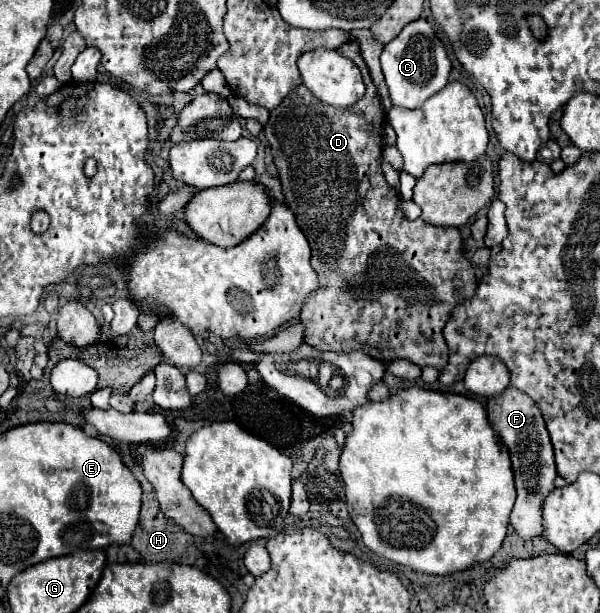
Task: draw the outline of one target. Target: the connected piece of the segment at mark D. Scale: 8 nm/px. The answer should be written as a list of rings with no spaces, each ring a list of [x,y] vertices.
[[[346,41],[344,45],[338,47],[338,53],[348,57],[348,59],[352,59],[356,63],[356,67],[360,67],[362,79],[364,79],[364,85],[366,85],[364,97],[358,99],[358,103],[354,103],[352,107],[348,107],[348,111],[354,113],[354,115],[338,115],[338,107],[330,107],[330,105],[318,103],[318,99],[312,95],[312,91],[306,85],[298,85],[292,93],[288,93],[284,97],[284,101],[276,109],[270,111],[270,119],[264,125],[264,135],[266,135],[268,143],[270,143],[274,165],[278,167],[278,177],[280,177],[280,183],[282,183],[282,193],[284,193],[286,205],[292,209],[300,229],[306,233],[306,239],[308,239],[308,243],[312,247],[312,267],[318,273],[318,281],[320,281],[318,289],[308,295],[308,299],[304,301],[302,311],[300,311],[300,321],[306,325],[304,341],[310,343],[312,347],[316,347],[318,351],[366,351],[368,355],[372,355],[374,359],[380,359],[384,363],[394,361],[394,359],[408,359],[408,361],[412,361],[412,363],[416,363],[420,367],[428,367],[430,365],[430,367],[436,367],[436,369],[442,371],[446,367],[446,363],[448,363],[448,347],[446,347],[442,329],[444,329],[444,325],[448,321],[448,315],[450,315],[452,307],[456,303],[460,303],[462,299],[474,295],[476,285],[478,285],[476,271],[470,265],[470,261],[464,257],[462,237],[460,237],[460,231],[456,227],[438,227],[438,225],[426,223],[422,219],[408,221],[404,217],[404,213],[402,213],[402,209],[398,205],[398,201],[400,201],[398,193],[388,185],[388,181],[384,179],[382,169],[380,169],[380,153],[382,153],[380,127],[384,125],[384,111],[382,111],[380,97],[376,93],[376,87],[372,83],[372,77],[368,73],[368,67],[366,67],[366,63],[362,59],[360,45],[354,43],[354,41]]]

